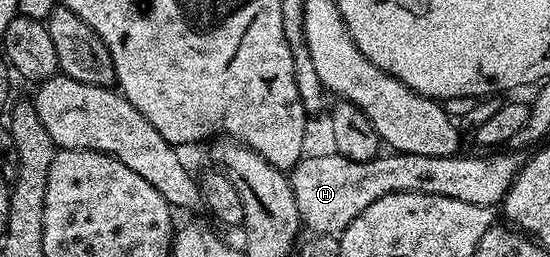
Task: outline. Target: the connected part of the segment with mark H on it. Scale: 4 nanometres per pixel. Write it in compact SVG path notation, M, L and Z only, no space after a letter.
M388 151L376 156L373 161L351 161L341 153L327 152L317 157L301 157L290 173L303 228L313 229L312 233L316 235L343 233L347 225L354 223L354 219L370 207L370 203L391 193L442 195L462 199L462 203L499 206L526 160L525 154L520 151L496 151L493 157L435 157Z

